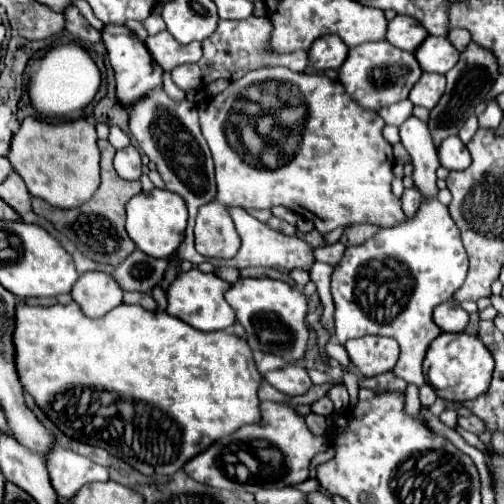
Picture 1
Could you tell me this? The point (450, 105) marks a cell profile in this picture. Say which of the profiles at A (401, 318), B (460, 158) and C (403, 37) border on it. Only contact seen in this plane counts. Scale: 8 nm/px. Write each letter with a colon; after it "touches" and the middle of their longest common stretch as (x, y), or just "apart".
A: touches (430, 135)
B: touches (446, 138)
C: apart

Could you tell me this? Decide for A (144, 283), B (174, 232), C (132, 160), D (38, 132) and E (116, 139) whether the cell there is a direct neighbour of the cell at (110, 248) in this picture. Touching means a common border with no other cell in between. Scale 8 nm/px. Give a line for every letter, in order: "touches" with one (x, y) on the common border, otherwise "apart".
A: touches (126, 258)
B: touches (126, 218)
C: touches (117, 172)
D: touches (91, 195)
E: touches (112, 144)

